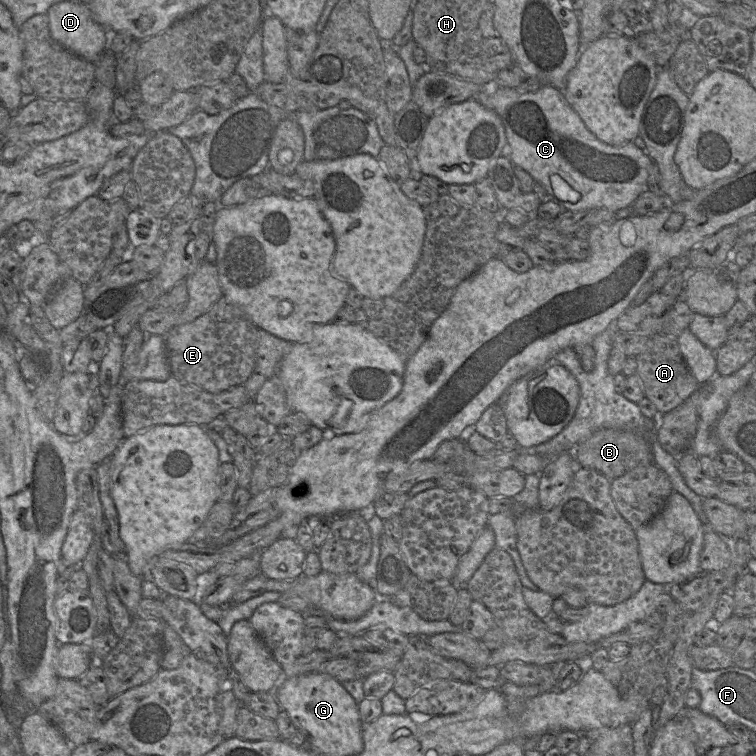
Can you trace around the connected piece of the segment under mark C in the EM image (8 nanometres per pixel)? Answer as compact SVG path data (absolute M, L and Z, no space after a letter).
M543 85L533 93L519 93L514 88L499 86L493 94L481 91L476 99L501 118L511 148L510 161L527 171L535 181L542 184L554 202L569 211L607 209L615 212L631 206L637 197L648 190L648 167L652 162L649 155L633 142L611 146L600 141L588 130L580 116L566 101L563 91Z

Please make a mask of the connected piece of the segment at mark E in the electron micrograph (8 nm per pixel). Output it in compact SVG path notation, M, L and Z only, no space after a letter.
M222 296L206 313L192 322L176 325L165 336L171 376L182 383L210 393L219 393L233 386L243 385L252 374L256 364L258 329L239 307Z

